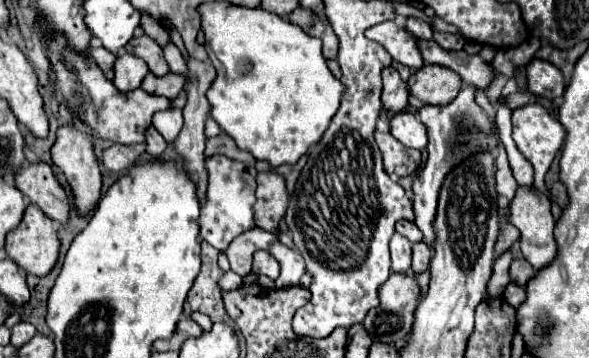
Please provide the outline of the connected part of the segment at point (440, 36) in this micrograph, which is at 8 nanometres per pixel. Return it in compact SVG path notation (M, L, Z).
M435 33L433 39L443 49L463 49L463 45L465 45L465 39L461 35L453 35L453 33Z

